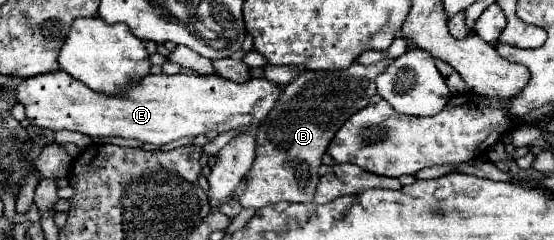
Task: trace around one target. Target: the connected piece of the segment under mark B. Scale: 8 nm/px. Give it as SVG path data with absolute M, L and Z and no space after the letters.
M393 60L361 66L351 64L345 70L307 70L281 88L281 96L265 122L257 128L255 162L247 172L247 188L239 198L243 208L263 208L269 202L311 202L321 158L329 142L349 116L363 110L369 98L377 94L375 78L391 66Z

